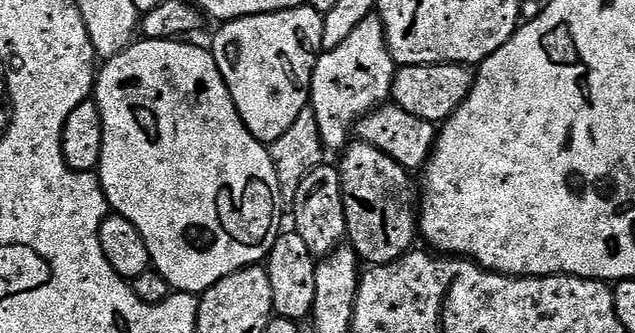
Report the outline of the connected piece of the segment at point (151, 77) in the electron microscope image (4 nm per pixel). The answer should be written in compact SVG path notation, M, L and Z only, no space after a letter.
M144 38L133 41L118 56L107 59L99 67L94 87L94 101L102 116L102 156L98 167L100 187L109 207L121 214L138 232L142 232L142 240L146 240L146 248L150 248L150 260L154 269L167 280L173 291L181 294L201 295L211 286L218 284L226 276L244 270L247 266L263 263L280 238L282 227L280 221L286 218L286 205L280 194L278 172L275 171L274 160L271 159L269 147L257 140L242 124L242 116L238 116L238 108L234 108L234 100L230 100L230 88L226 88L226 80L222 80L222 72L218 72L218 64L214 60L211 49L191 46L188 40L163 38L154 40Z

